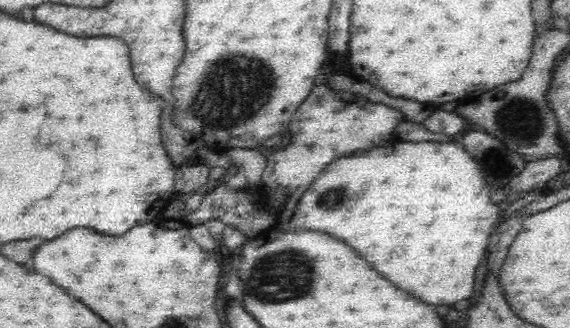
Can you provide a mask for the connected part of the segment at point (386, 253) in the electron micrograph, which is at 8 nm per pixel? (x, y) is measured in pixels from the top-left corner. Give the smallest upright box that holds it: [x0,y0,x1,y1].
[284,142,502,306]

